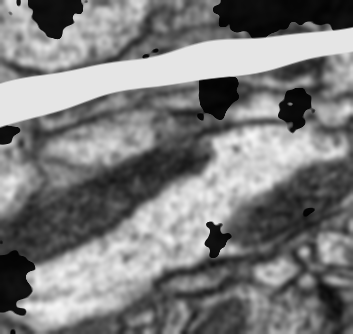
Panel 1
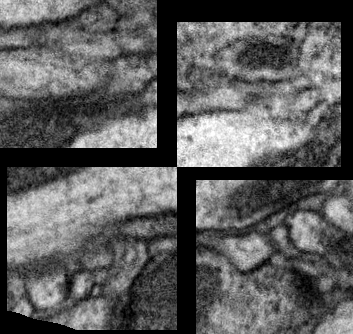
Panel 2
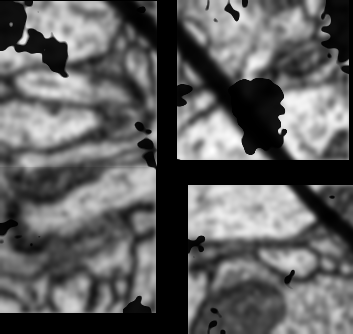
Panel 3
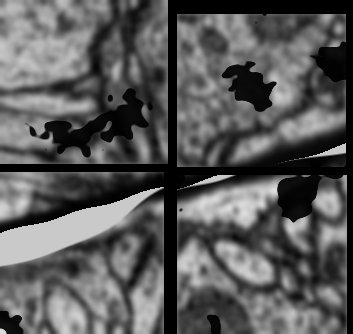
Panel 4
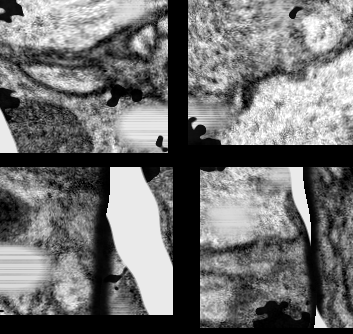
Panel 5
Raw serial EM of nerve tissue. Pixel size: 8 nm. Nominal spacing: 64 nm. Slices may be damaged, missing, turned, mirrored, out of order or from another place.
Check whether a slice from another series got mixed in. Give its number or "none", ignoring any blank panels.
none

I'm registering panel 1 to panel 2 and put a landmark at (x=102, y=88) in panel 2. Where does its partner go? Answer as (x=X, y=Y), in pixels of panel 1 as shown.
(x=154, y=149)

